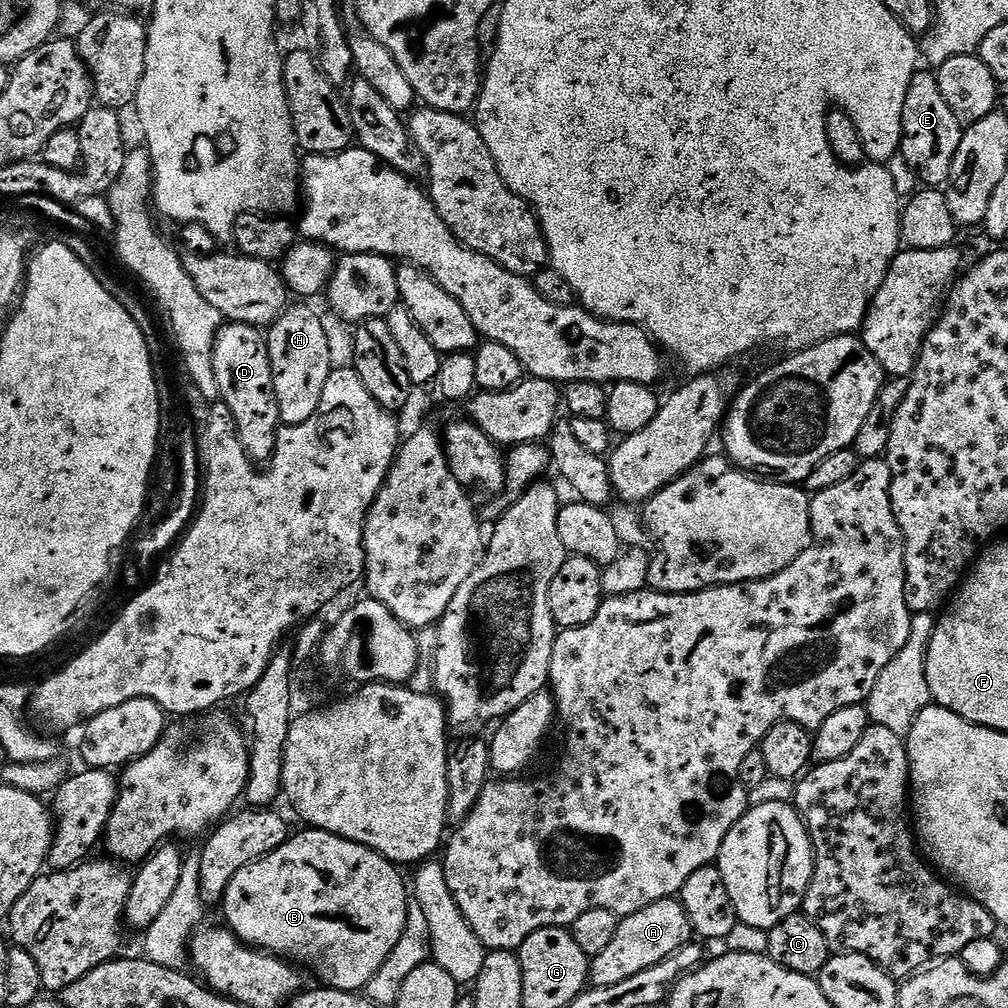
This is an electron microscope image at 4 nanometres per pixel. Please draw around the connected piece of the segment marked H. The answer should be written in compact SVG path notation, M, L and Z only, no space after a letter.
M304 302L285 308L266 332L270 354L270 366L274 374L274 390L280 403L280 419L285 425L306 422L318 410L322 390L326 390L326 378L330 378L333 366L330 360L330 344L322 326Z

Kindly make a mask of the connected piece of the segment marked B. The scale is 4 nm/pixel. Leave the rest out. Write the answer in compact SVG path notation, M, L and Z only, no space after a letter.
M319 830L304 831L308 832L300 832L297 836L295 833L280 848L276 848L267 856L253 861L252 864L246 865L245 868L238 870L230 878L229 886L222 899L225 920L223 920L223 923L227 925L231 932L243 944L247 944L253 948L259 948L261 952L266 952L273 956L279 956L296 966L305 964L320 979L317 981L321 985L329 988L337 988L340 992L359 993L371 982L371 978L375 976L382 963L387 960L387 956L394 950L394 946L398 944L398 940L402 938L407 920L408 901L410 899L409 885L407 883L404 885L404 880L400 877L401 869L393 864L391 860L387 860L382 854L378 854L358 842L347 840L341 836L335 836L329 832Z

